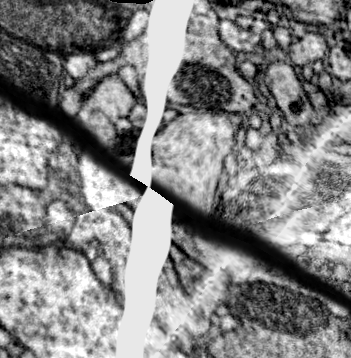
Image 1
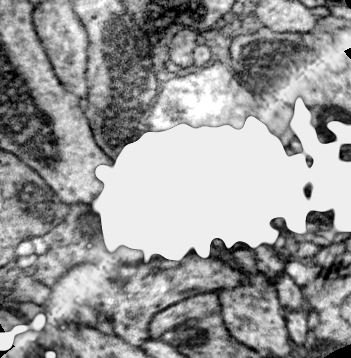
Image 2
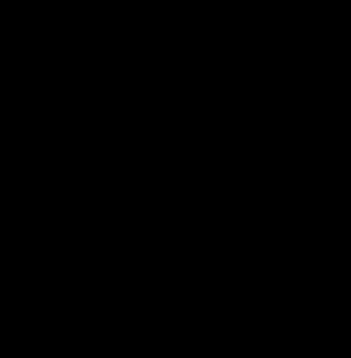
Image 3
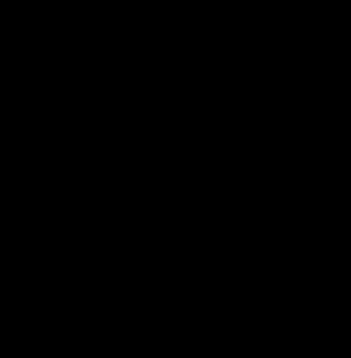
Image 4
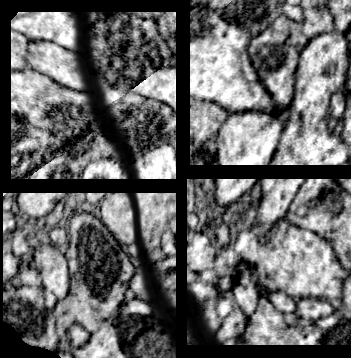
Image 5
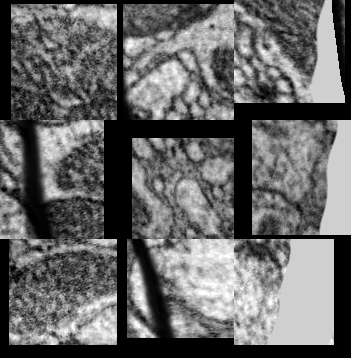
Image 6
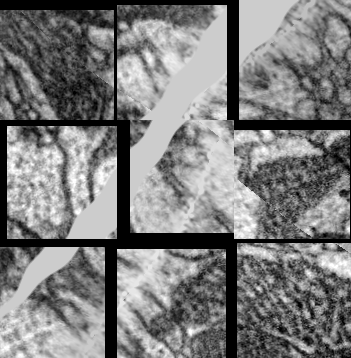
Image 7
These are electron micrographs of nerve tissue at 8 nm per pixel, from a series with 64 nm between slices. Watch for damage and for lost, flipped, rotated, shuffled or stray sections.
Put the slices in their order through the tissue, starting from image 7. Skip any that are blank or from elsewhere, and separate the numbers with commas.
7, 6, 1, 5, 2

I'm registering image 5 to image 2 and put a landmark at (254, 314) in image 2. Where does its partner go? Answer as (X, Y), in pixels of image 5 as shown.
(300, 262)

